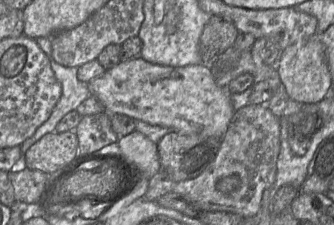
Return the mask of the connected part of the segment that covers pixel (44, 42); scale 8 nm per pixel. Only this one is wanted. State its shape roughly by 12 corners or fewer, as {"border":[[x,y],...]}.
{"border":[[50,37],[35,40],[47,55],[62,94],[48,120],[20,145],[23,156],[55,132],[66,114],[92,96],[77,68],[52,58]]}

